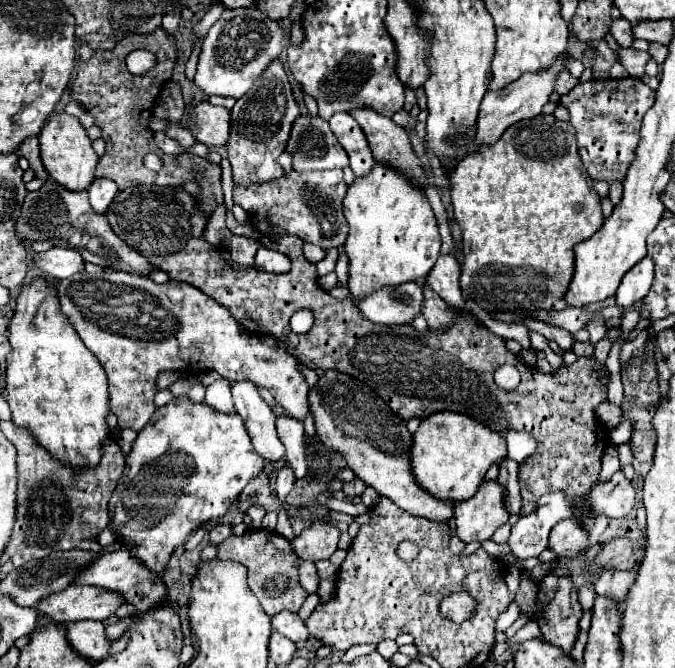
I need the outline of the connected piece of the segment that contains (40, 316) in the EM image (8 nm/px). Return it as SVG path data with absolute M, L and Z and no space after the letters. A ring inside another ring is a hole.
M37 277L21 289L13 319L9 321L9 343L11 353L7 355L7 403L13 411L13 423L31 429L31 433L35 433L41 445L47 447L55 459L67 461L75 471L83 467L95 467L101 459L103 437L109 437L109 427L105 423L109 413L107 375L97 357L75 333L67 315L61 311L55 283L47 283L45 279Z

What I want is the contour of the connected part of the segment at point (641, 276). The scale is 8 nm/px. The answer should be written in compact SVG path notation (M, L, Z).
M645 257L643 261L639 261L639 265L635 265L635 269L631 269L631 273L627 273L627 277L623 277L623 285L619 285L617 289L617 307L627 309L633 303L641 301L649 293L651 281L653 261Z

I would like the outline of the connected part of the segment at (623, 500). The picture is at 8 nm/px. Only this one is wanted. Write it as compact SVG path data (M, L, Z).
M617 471L607 483L591 489L591 503L609 517L627 517L635 507L635 489L631 481Z

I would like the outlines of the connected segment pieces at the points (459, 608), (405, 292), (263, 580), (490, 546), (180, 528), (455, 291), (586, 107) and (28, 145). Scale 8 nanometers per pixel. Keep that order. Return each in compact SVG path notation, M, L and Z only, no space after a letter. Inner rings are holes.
M467 591L451 593L439 605L441 617L445 617L445 619L457 623L457 625L463 623L463 621L467 621L467 619L471 619L473 613L475 613L475 609L477 609L477 601Z
M407 283L399 289L385 289L363 301L357 301L361 313L381 325L411 325L423 309L423 285ZM391 311L393 317L389 315Z
M247 529L241 537L227 537L223 543L219 543L217 559L229 559L243 563L249 569L249 589L259 599L261 607L269 617L277 615L283 609L289 609L293 613L299 611L303 601L307 599L307 591L299 585L299 557L293 553L289 539L279 535L277 531L267 529Z
M549 493L549 495L541 495L539 503L535 507L535 511L531 511L529 515L521 515L517 519L517 523L511 527L511 534L506 544L500 545L494 543L490 539L481 543L481 547L495 558L501 558L507 553L515 553L521 559L527 557L537 557L543 549L547 549L547 537L549 531L553 529L553 525L561 519L573 519L573 509L571 505L567 505L567 499L561 493Z
M175 397L167 405L155 409L151 421L139 431L131 453L127 455L123 477L109 501L111 527L117 541L147 569L163 575L173 551L185 543L197 527L209 519L219 519L235 503L243 487L261 473L263 459L253 453L251 439L237 413L221 415L205 403L191 403Z
M439 255L439 261L433 265L431 273L425 279L425 285L433 289L445 303L461 309L465 305L459 289L461 265L453 255Z
M635 77L577 83L561 97L561 105L567 107L569 123L575 129L579 157L593 181L613 183L625 179L639 145L641 119L653 101L655 91Z
M31 137L31 141L25 141L23 149L19 149L19 153L29 161L31 169L37 173L39 179L47 179L47 171L43 169L41 159L39 159L39 141L37 141L37 137Z

